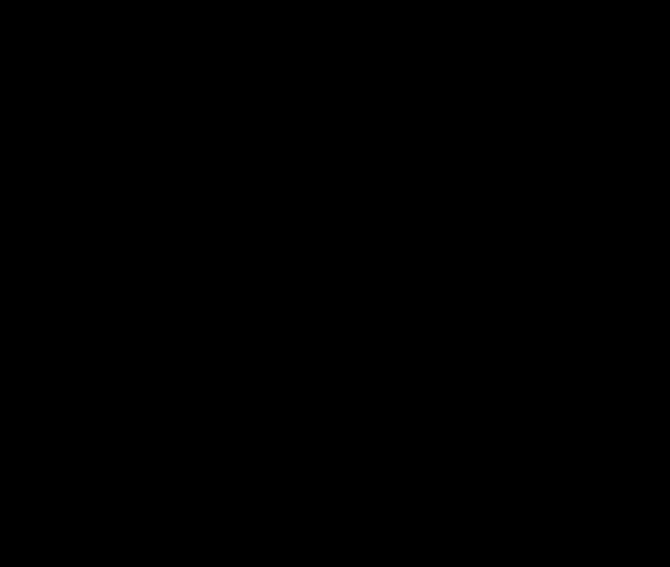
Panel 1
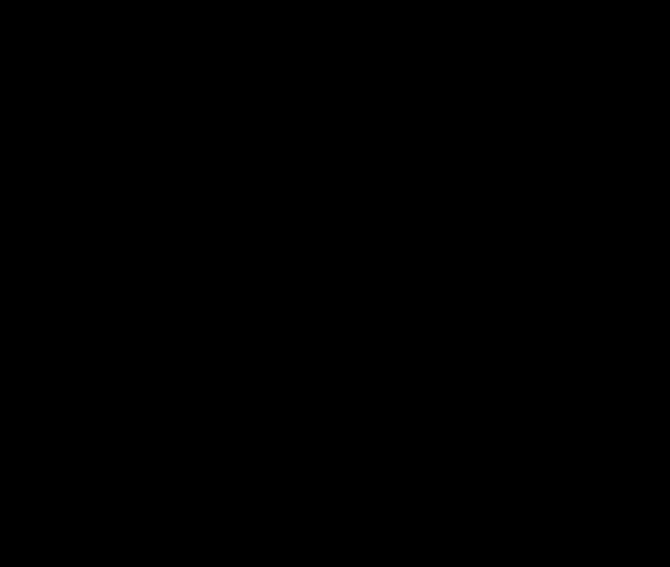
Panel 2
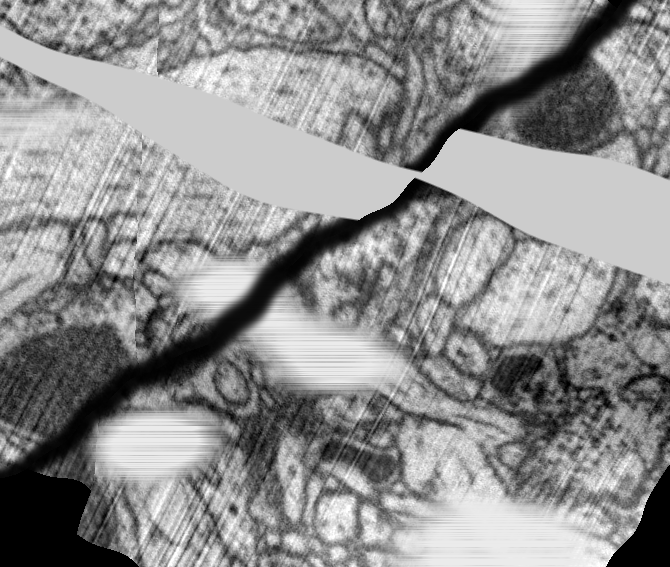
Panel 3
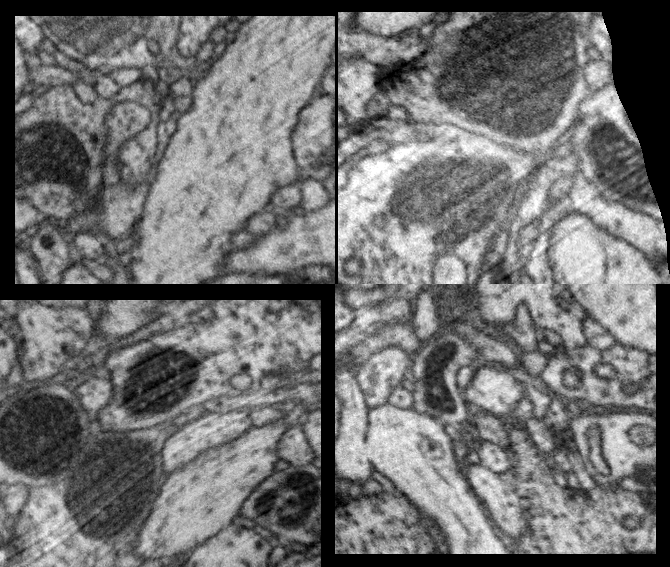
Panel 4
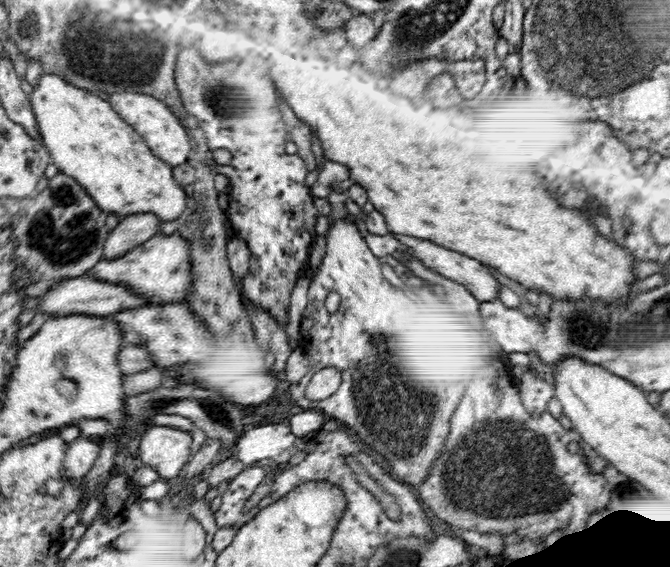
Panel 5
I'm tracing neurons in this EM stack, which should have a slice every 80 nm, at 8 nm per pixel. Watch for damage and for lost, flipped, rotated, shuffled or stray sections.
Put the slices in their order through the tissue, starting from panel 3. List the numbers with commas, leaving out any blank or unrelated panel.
3, 4, 5

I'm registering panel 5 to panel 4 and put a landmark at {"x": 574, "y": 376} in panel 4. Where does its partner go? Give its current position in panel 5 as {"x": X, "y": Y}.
{"x": 191, "y": 511}

